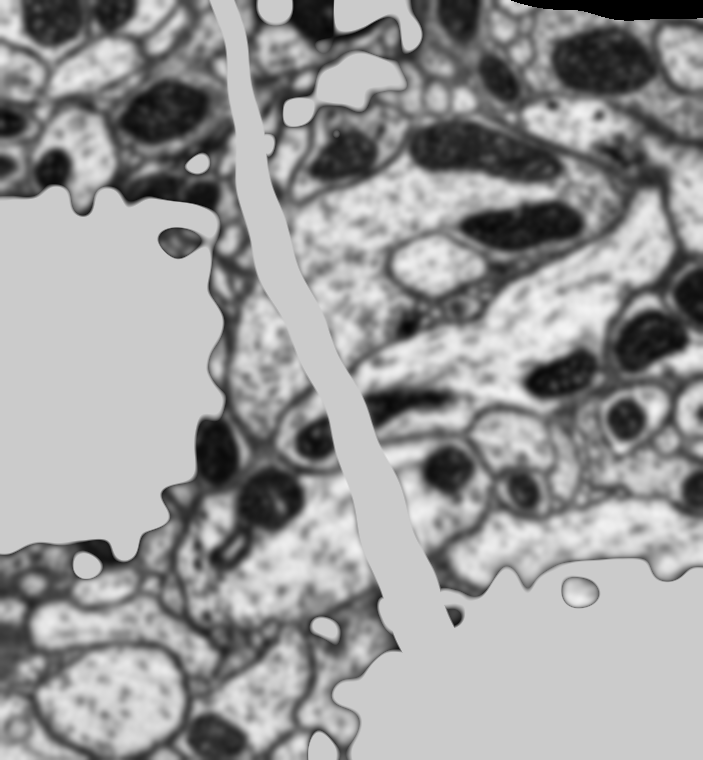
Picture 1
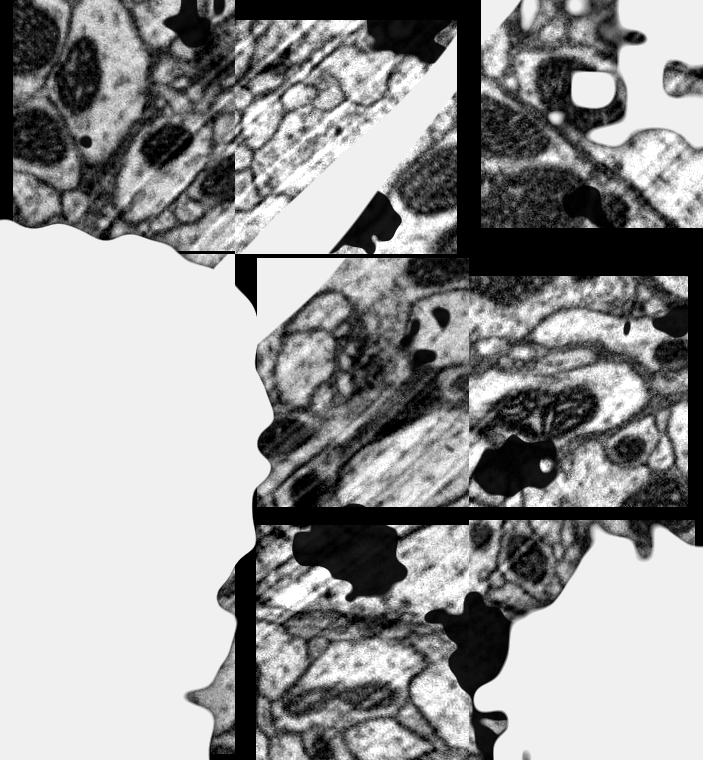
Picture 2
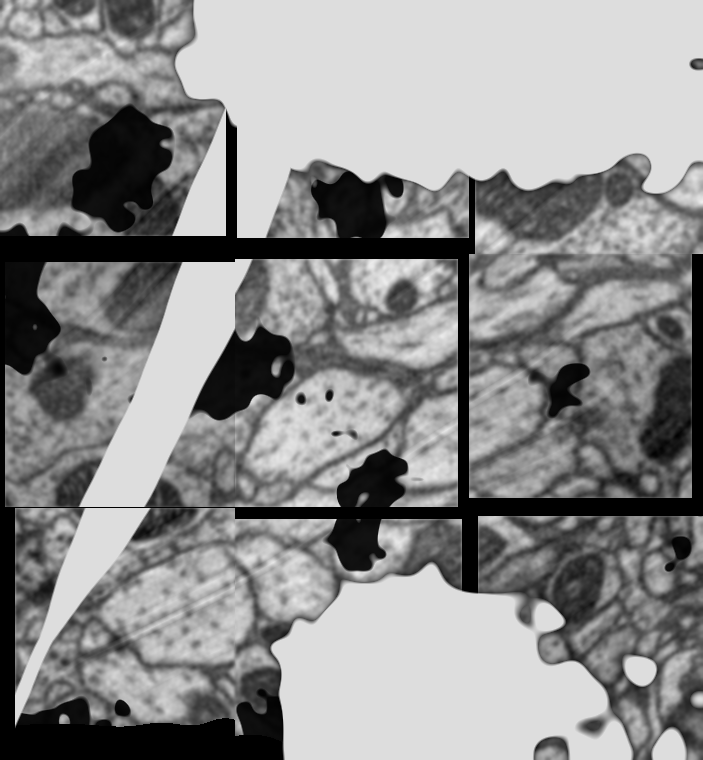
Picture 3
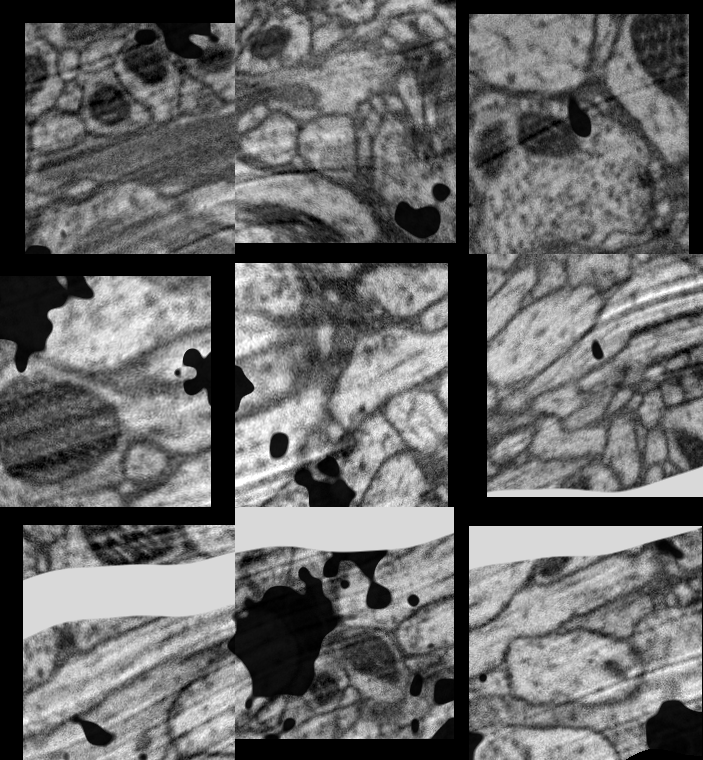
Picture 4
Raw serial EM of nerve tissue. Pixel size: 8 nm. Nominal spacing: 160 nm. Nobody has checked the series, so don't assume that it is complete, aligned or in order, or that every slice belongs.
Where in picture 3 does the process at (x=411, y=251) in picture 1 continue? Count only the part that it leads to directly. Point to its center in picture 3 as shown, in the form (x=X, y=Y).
(x=406, y=278)

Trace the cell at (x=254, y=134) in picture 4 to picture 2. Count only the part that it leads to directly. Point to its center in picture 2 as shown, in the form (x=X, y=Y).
(x=311, y=358)

